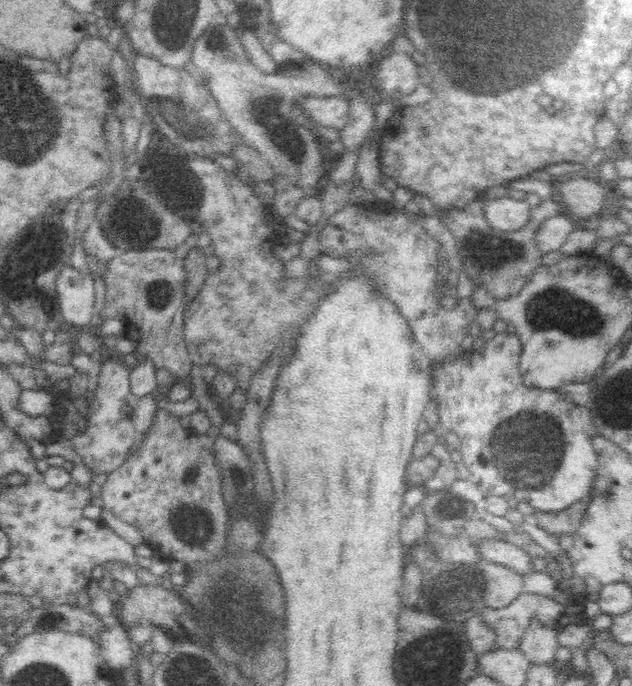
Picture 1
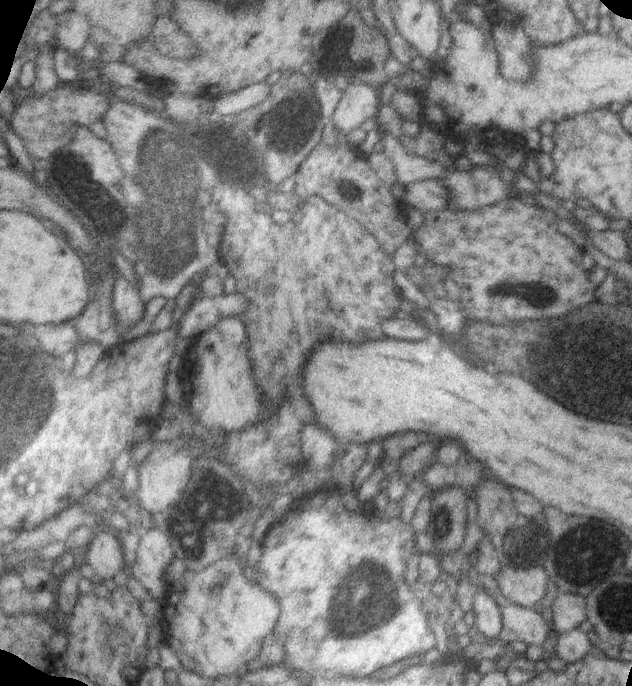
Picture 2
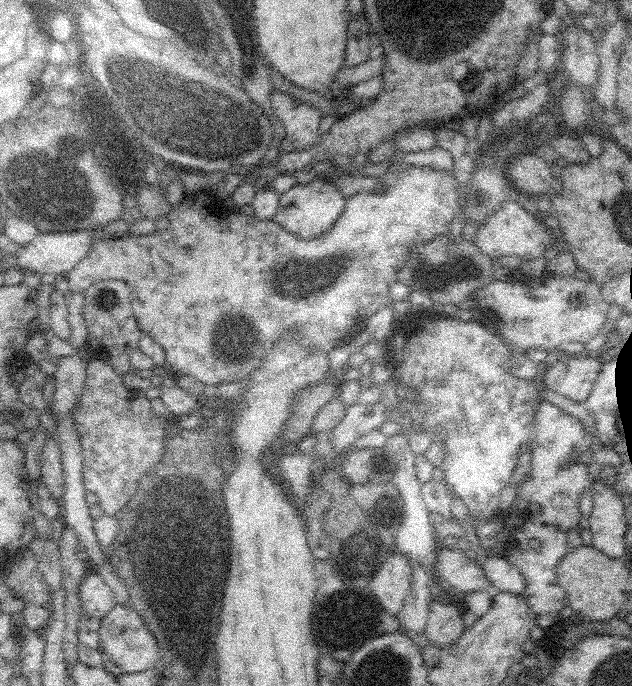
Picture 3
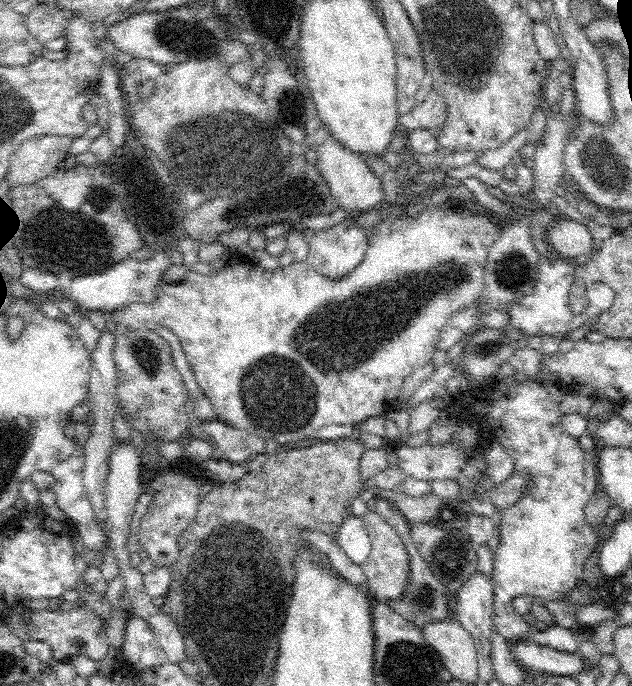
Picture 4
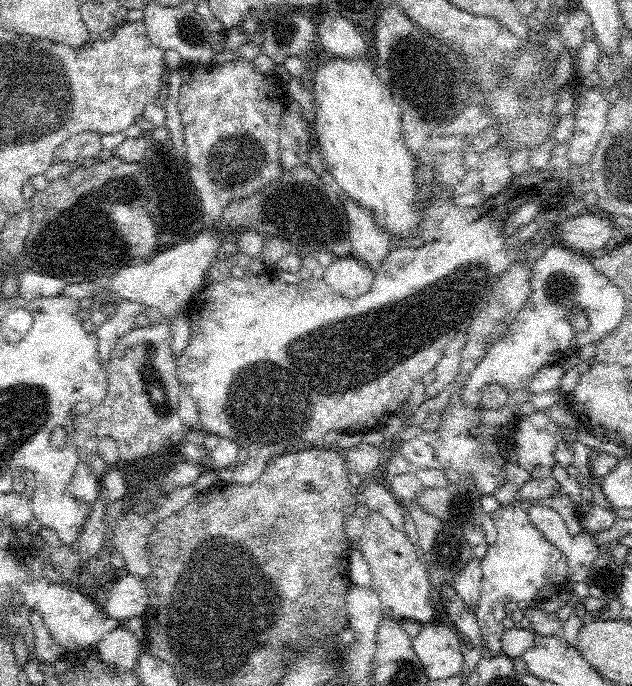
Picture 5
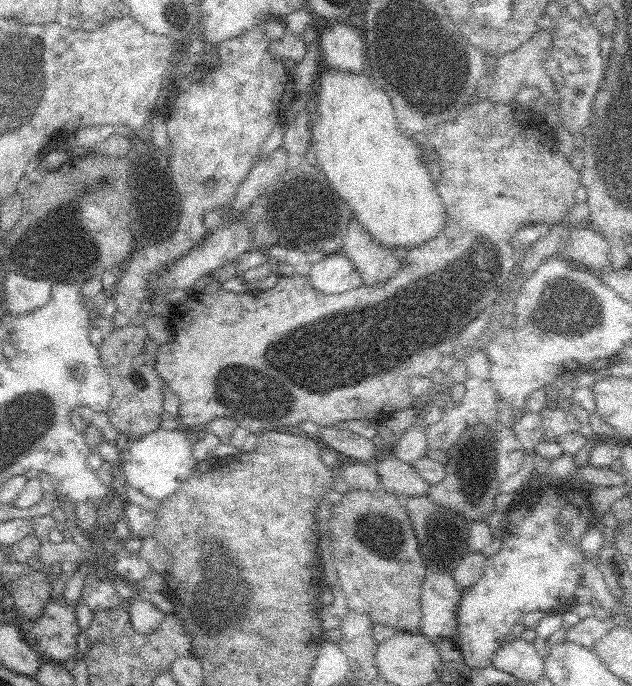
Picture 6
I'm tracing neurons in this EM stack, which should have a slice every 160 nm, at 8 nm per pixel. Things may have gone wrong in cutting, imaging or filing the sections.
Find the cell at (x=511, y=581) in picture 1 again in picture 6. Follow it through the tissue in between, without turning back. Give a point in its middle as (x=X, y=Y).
(x=411, y=660)

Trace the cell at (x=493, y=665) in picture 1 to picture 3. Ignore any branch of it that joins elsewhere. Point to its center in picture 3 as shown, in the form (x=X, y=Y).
(x=413, y=618)

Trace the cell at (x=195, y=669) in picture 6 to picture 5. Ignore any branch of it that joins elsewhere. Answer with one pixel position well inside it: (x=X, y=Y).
(x=152, y=673)

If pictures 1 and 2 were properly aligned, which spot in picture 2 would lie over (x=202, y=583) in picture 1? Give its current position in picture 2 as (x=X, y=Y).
(x=599, y=330)

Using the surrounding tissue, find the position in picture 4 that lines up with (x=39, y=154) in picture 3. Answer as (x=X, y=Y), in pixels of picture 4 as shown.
(x=70, y=210)

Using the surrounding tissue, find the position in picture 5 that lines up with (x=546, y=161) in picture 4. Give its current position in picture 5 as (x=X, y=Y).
(x=574, y=171)

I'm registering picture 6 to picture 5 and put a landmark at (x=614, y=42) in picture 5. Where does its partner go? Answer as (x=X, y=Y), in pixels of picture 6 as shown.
(x=608, y=23)

